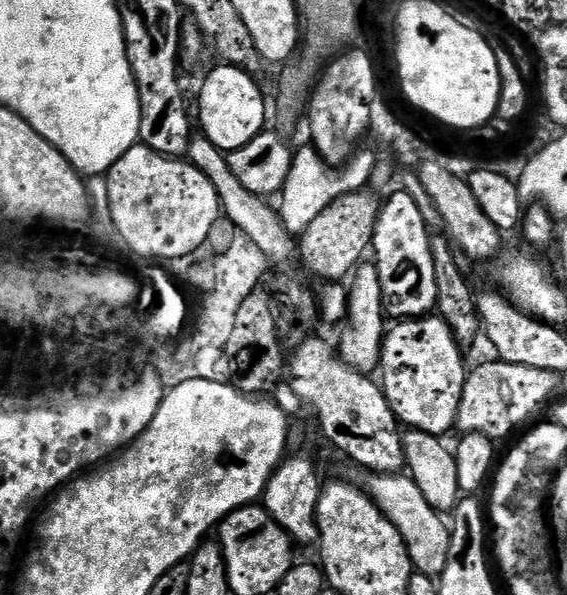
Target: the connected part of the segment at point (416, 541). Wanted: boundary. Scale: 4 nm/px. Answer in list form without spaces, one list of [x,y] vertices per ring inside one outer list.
[[[379,473],[369,477],[367,491],[382,513],[396,527],[399,535],[405,540],[409,558],[413,560],[416,572],[426,573],[428,577],[437,579],[449,563],[451,539],[454,534],[444,516],[423,497],[416,481],[401,473]]]

